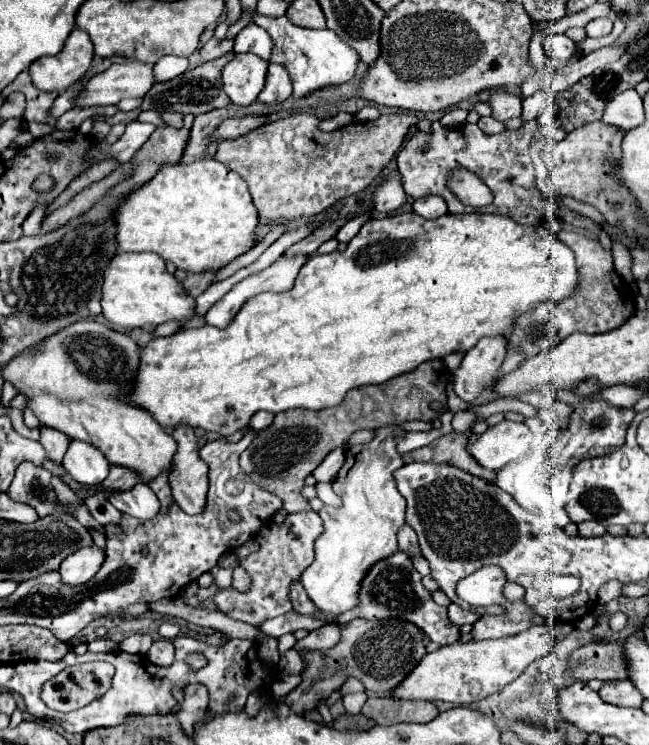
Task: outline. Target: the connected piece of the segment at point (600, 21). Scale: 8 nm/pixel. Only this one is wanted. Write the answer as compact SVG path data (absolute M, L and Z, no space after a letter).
M596 18L586 24L586 32L590 38L600 38L612 32L612 20L610 18Z

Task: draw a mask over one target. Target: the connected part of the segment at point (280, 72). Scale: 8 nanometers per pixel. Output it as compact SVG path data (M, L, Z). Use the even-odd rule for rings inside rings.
M270 64L268 74L266 74L266 86L260 92L258 100L262 104L280 104L292 94L292 82L284 66L280 64Z

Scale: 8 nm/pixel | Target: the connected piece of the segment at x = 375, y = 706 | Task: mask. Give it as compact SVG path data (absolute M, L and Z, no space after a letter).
M368 698L362 714L380 726L390 726L396 722L430 722L438 716L438 708L426 700Z

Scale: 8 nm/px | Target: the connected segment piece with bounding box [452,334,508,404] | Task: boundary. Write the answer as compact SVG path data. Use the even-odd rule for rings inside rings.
M498 334L498 336L486 336L482 338L474 348L470 348L460 364L458 370L454 370L454 392L466 402L474 402L476 396L482 392L482 388L490 386L496 382L498 378L498 368L506 356L506 346L508 346L508 336L504 334Z

